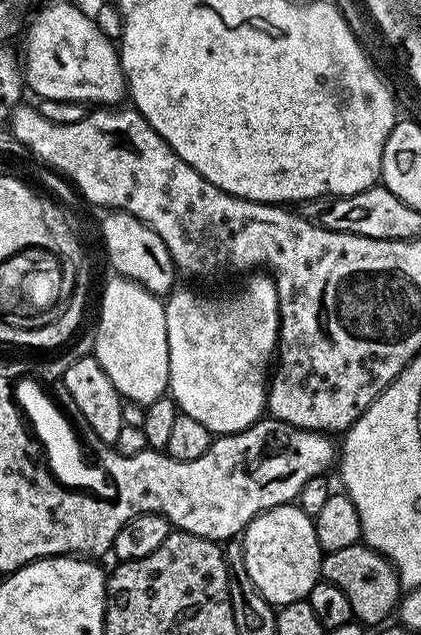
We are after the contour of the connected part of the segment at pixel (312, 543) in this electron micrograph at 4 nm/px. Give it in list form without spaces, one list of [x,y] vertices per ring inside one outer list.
[[[297,504],[261,512],[243,529],[241,541],[249,580],[257,584],[257,592],[276,608],[304,601],[321,580],[319,569],[323,563],[323,549],[317,544],[312,515]]]

